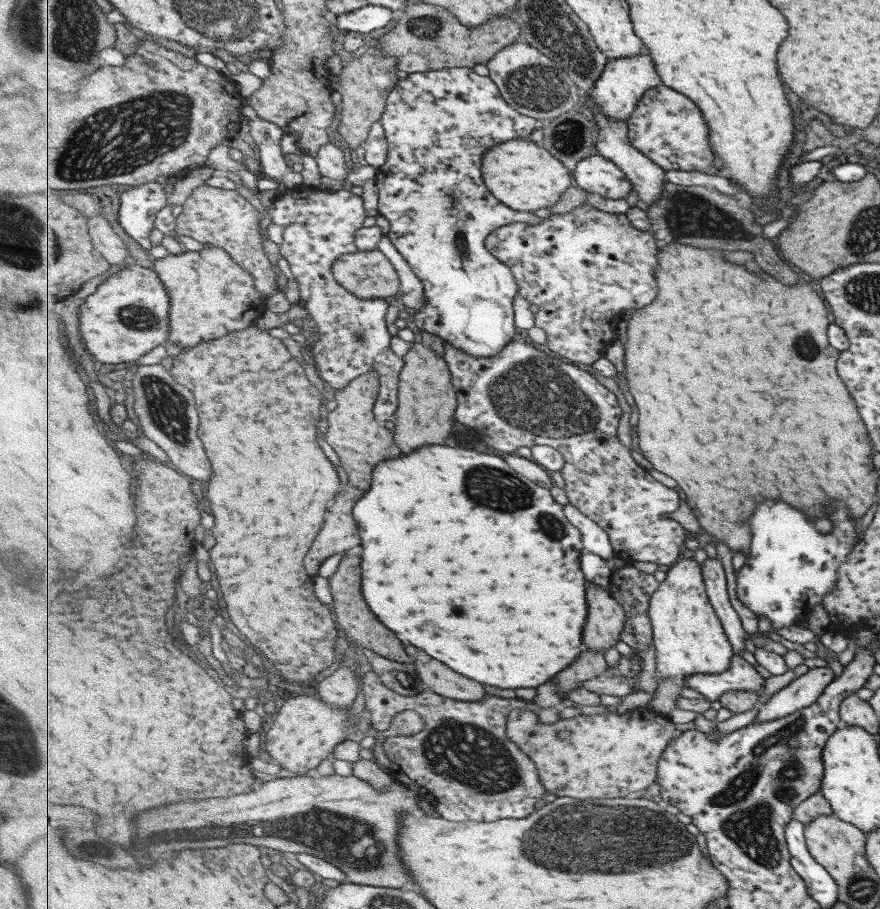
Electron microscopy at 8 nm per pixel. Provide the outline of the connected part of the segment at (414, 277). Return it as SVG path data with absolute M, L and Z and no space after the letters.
M388 235L382 239L379 246L393 261L403 282L403 302L412 314L417 313L426 305L426 288L422 279L412 269L410 261L398 250L394 241Z

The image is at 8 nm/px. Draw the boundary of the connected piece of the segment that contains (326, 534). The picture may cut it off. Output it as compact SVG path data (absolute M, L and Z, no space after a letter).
M330 516L326 522L326 528L322 530L322 536L318 536L318 544L314 544L314 552L310 552L310 560L306 560L306 564L310 564L310 572L314 572L314 576L316 576L328 558L332 558L340 552L346 552L354 546L360 546L360 544L362 544L362 538L360 538L358 522L346 522L346 518Z

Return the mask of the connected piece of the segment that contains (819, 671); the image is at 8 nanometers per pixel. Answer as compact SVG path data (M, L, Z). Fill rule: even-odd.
M829 667L811 668L805 675L793 680L787 687L780 689L764 705L759 707L753 723L782 720L802 708L812 706L836 677Z

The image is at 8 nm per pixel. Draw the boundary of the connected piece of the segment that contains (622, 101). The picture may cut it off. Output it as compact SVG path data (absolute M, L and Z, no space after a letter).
M646 49L644 55L632 56L632 58L626 56L626 58L612 60L608 67L606 67L602 78L596 83L594 95L598 102L600 102L602 112L608 118L612 118L616 122L630 123L634 112L637 112L637 108L644 99L644 96L652 88L656 88L662 83L663 78L658 72L654 56Z

